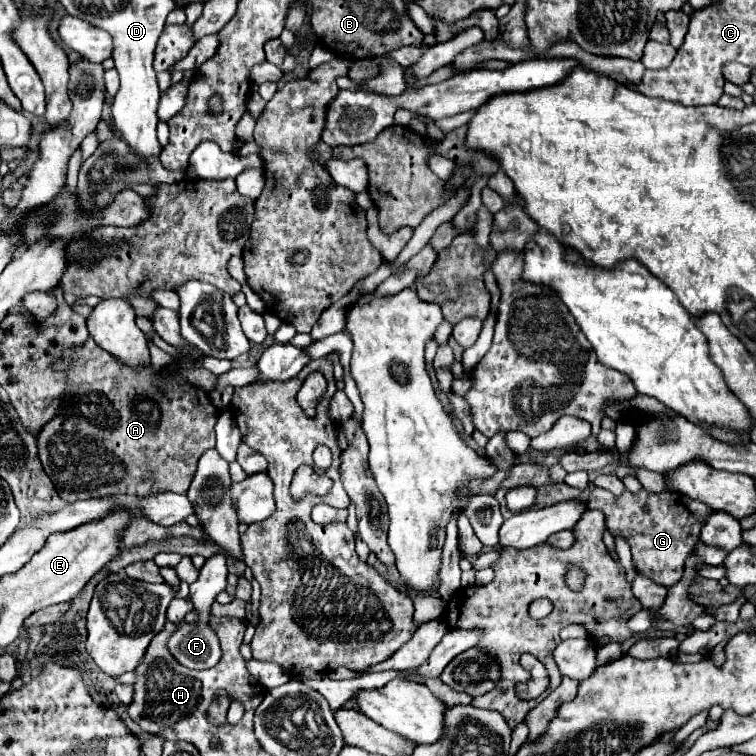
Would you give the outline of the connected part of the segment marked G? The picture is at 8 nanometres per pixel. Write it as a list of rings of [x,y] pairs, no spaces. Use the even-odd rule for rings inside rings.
[[[591,488],[589,492],[589,508],[601,510],[605,516],[607,530],[617,534],[621,532],[633,554],[633,562],[639,568],[641,574],[649,576],[653,582],[661,586],[673,586],[681,580],[685,560],[689,552],[693,550],[693,542],[699,540],[701,522],[711,508],[707,508],[703,502],[691,500],[677,492],[663,492],[663,494],[647,494],[645,490],[641,494],[623,494],[621,498],[615,498],[611,492],[603,488]]]

